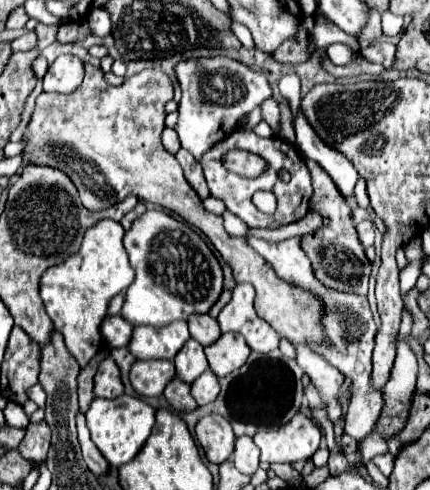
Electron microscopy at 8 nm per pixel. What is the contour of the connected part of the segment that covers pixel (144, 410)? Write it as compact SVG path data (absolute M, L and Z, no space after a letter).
M119 395L115 399L95 397L87 411L87 425L91 431L91 439L101 455L109 461L109 465L119 467L123 463L129 463L151 435L151 429L155 425L155 409L145 401L129 395Z

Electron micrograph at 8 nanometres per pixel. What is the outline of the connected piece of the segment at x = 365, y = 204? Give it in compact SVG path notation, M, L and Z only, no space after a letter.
M359 178L355 187L355 197L358 199L358 205L365 209L370 209L370 200L366 190L367 186L363 178Z

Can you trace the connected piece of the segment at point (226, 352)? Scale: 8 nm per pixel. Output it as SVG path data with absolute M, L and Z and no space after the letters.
M223 333L213 345L205 347L209 367L217 377L225 377L239 369L247 361L249 353L251 349L239 333Z

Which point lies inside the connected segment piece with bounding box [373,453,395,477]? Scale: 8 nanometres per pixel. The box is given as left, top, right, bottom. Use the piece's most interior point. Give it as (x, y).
(385, 462)

